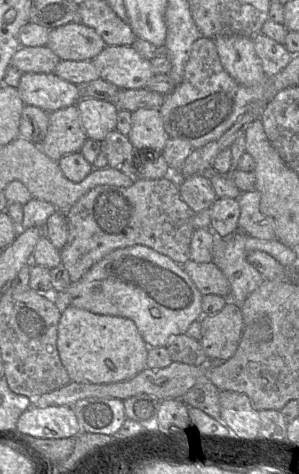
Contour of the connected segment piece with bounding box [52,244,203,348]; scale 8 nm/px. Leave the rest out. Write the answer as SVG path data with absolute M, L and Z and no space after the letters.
M139 244L113 250L78 281L52 296L62 307L74 306L95 314L131 319L149 348L167 347L171 336L185 334L191 323L203 315L203 295L182 265Z

